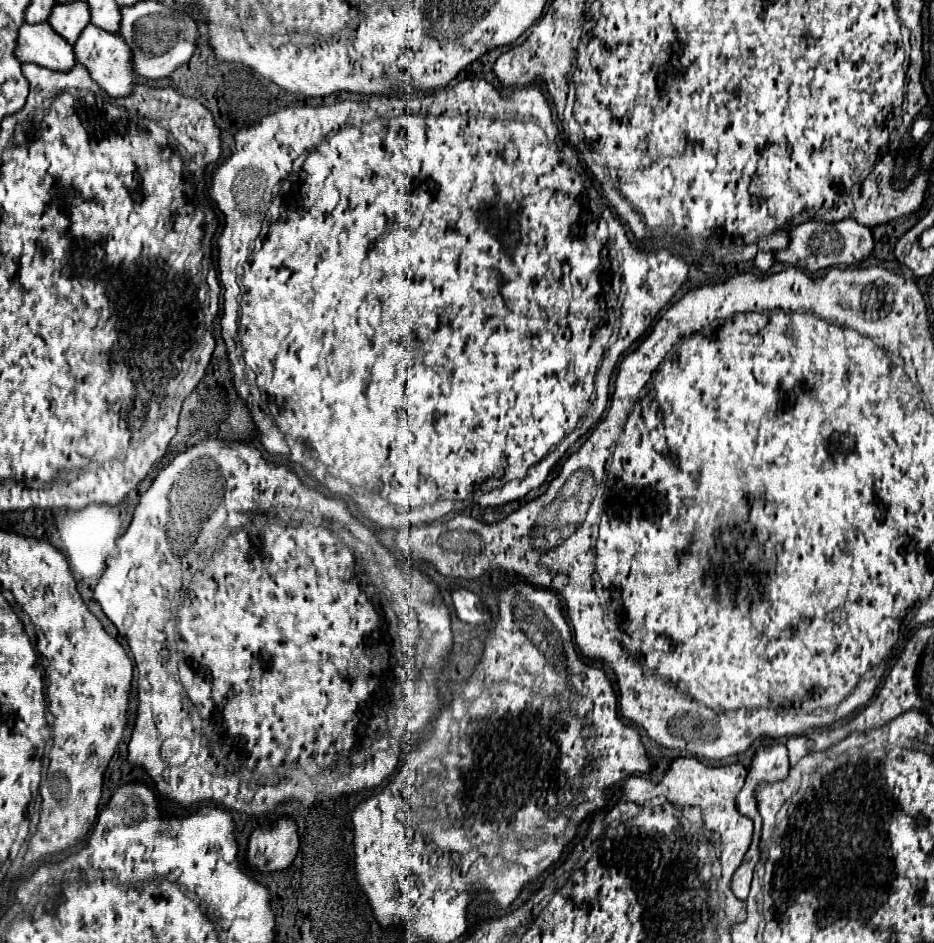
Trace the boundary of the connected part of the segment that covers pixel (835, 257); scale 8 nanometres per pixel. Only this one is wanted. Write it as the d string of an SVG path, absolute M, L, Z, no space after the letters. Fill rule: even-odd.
M848 218L842 222L834 222L834 224L814 220L814 222L804 222L792 230L790 246L786 250L778 250L776 260L782 264L800 268L808 274L814 274L830 266L854 266L870 258L872 252L874 252L872 230L866 226L860 226L856 220Z

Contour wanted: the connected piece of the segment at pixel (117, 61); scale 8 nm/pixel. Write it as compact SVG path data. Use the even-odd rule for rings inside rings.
M88 24L84 32L80 34L78 42L74 44L74 54L78 64L86 66L90 70L92 80L100 84L110 96L114 98L126 98L132 94L132 88L140 84L138 76L134 76L134 68L130 70L130 48L126 48L126 40L114 32L102 32L102 28L94 28L94 24Z

